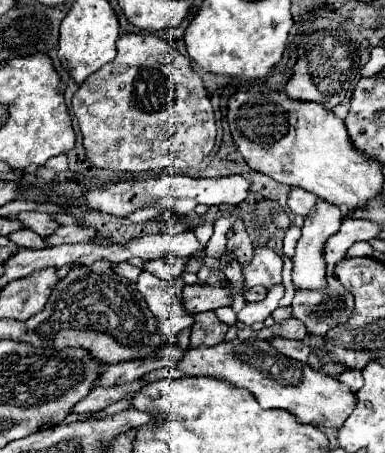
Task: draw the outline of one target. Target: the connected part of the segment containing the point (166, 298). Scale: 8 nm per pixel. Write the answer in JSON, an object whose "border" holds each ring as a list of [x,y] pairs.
{"border":[[[141,272],[137,290],[157,318],[159,332],[163,332],[167,338],[175,338],[183,328],[193,326],[193,316],[181,308],[179,300],[175,300],[175,294],[167,280],[161,280],[149,272]]]}

